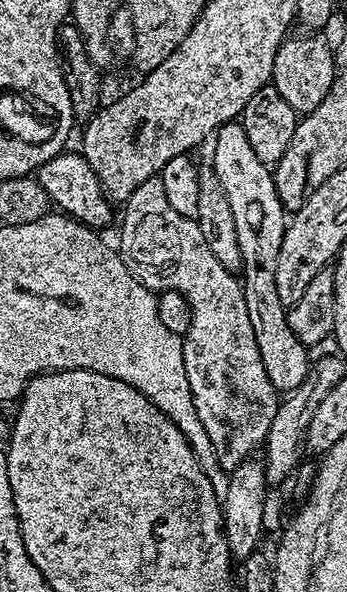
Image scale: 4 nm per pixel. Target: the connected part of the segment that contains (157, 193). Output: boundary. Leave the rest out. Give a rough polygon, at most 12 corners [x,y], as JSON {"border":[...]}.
{"border":[[152,176],[119,255],[191,302],[183,366],[215,458],[264,445],[279,394],[241,281]]}

